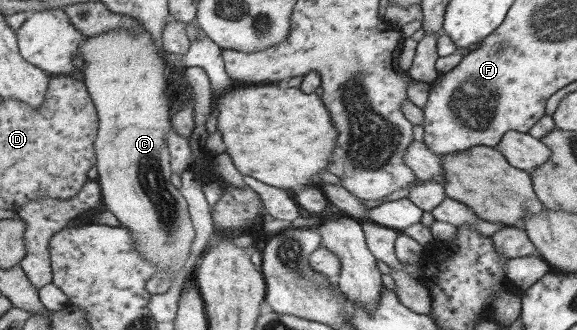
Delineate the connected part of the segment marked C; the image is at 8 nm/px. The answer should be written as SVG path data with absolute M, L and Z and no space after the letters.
M115 28L111 31L104 31L100 34L95 34L94 36L86 36L86 40L83 40L81 44L78 45L79 57L85 65L81 67L80 78L84 83L86 92L89 94L91 103L95 108L98 128L96 129L96 136L94 142L92 143L94 149L95 169L97 170L97 183L101 194L101 206L109 210L119 221L119 225L128 229L128 232L132 235L132 244L136 245L138 252L142 255L144 260L147 260L150 264L153 264L157 269L170 270L169 275L171 275L172 281L170 281L172 287L177 287L180 289L180 285L187 279L191 278L191 269L188 267L188 253L190 250L191 240L193 235L193 226L191 225L188 216L188 207L185 199L182 197L178 189L176 189L169 182L170 171L170 155L165 143L165 135L167 135L167 129L169 129L169 109L172 104L172 99L167 93L167 86L169 84L169 79L172 75L165 76L165 69L169 68L166 64L166 54L164 51L159 51L155 48L153 44L153 38L150 36L149 32L141 32L140 34L127 33L123 28Z

